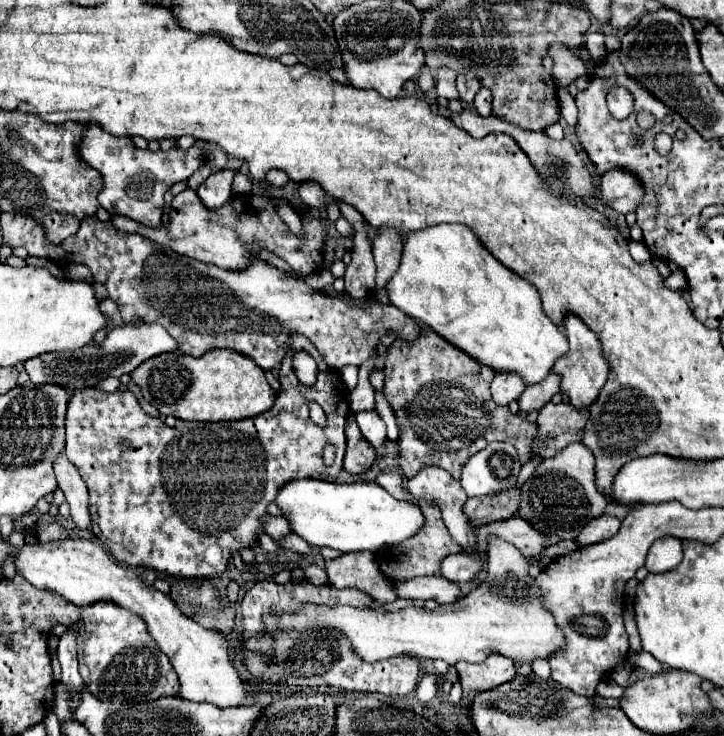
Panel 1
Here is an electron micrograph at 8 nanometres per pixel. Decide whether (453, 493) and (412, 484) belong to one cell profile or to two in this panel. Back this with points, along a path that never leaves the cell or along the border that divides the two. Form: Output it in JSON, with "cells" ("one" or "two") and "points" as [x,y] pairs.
{"cells":"one","points":[[428,483]]}

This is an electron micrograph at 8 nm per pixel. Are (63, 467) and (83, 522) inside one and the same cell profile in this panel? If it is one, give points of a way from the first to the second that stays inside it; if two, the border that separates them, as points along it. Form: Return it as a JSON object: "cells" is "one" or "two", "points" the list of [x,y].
{"cells":"one","points":[[71,495]]}

